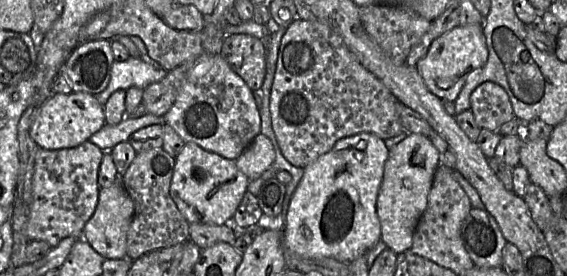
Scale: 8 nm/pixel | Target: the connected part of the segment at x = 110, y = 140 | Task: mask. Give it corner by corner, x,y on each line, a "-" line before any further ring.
146,113
142,117
126,117
115,125
105,125
94,133
88,141
101,148
104,152
109,152
120,142
129,141
130,137
137,130
152,125
164,124
163,117

